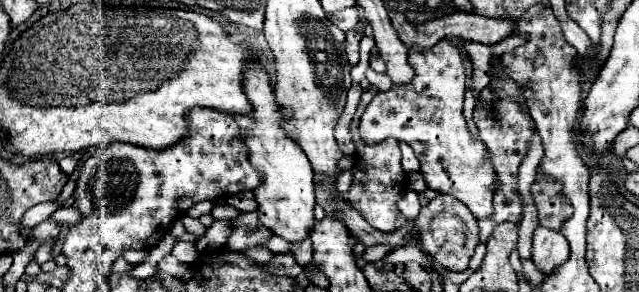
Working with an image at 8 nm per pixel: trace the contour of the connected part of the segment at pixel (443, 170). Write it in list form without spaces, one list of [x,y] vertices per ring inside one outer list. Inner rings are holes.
[[[445,39],[431,49],[425,51],[409,51],[409,63],[415,69],[413,83],[407,87],[393,87],[389,93],[377,93],[373,101],[367,105],[365,113],[359,119],[359,135],[367,145],[377,145],[389,137],[411,145],[417,159],[421,161],[421,173],[429,189],[451,195],[463,201],[475,219],[491,217],[493,213],[493,181],[495,169],[489,163],[489,151],[481,139],[473,141],[473,135],[467,129],[463,117],[463,95],[465,95],[465,81],[467,81],[467,67],[465,57],[459,53],[457,47],[447,43]]]

